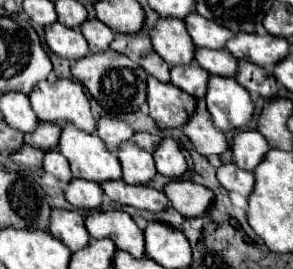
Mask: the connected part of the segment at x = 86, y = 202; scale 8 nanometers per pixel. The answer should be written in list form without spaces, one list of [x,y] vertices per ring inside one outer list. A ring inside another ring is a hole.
[[[71,178],[71,182],[67,184],[63,192],[65,192],[67,202],[83,210],[97,210],[103,196],[99,184],[93,184],[89,180],[77,180],[77,178]]]

